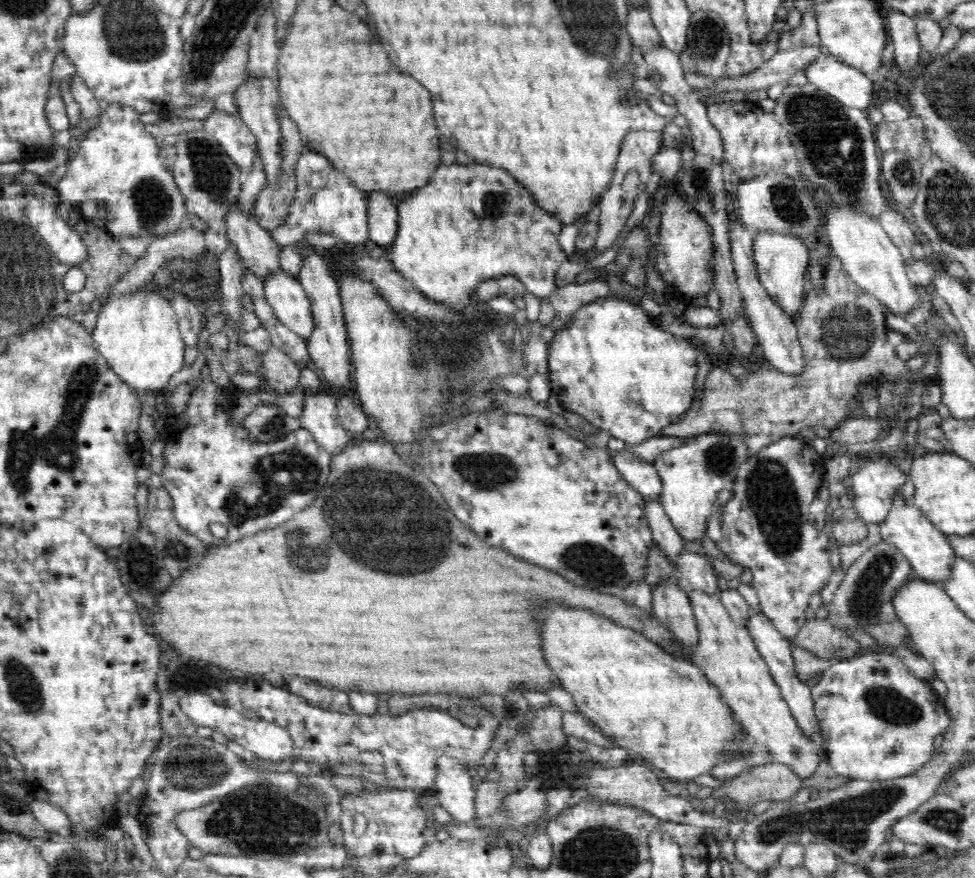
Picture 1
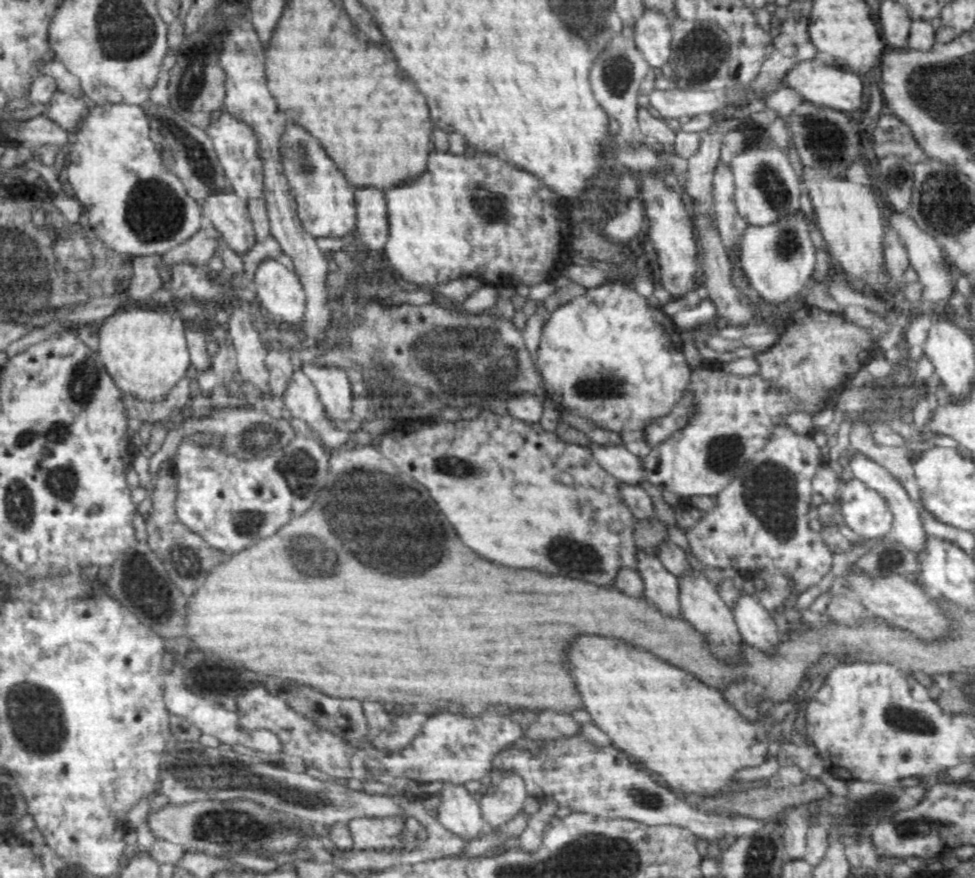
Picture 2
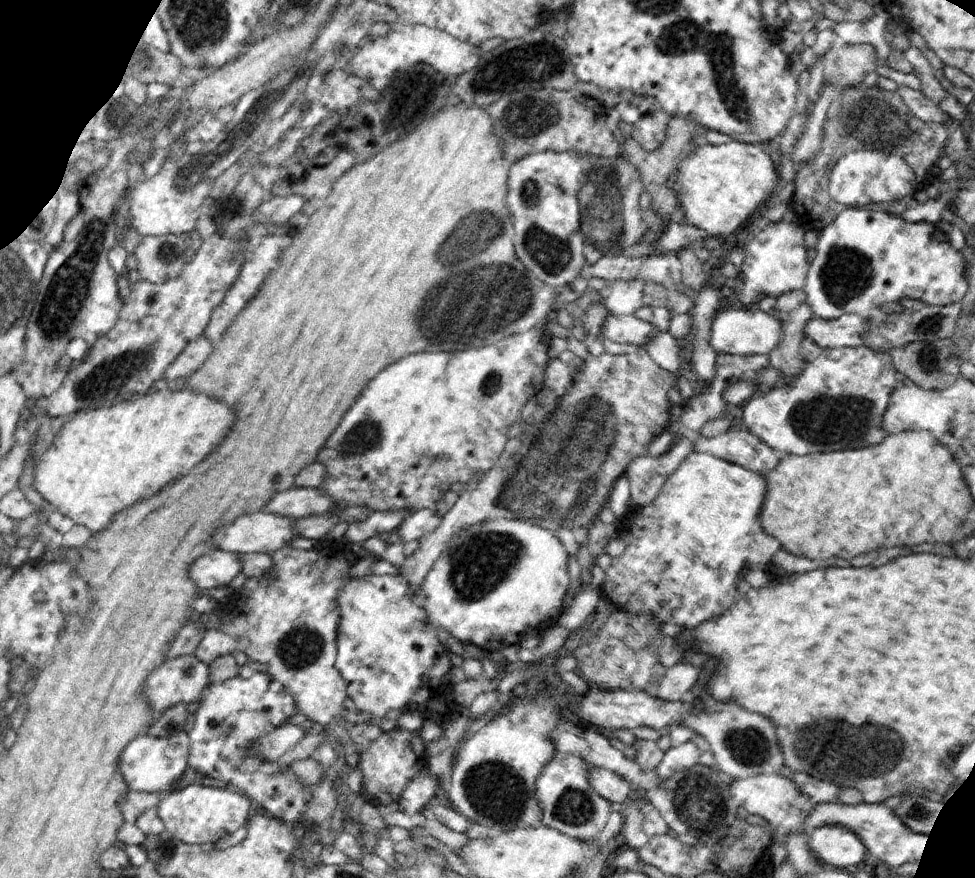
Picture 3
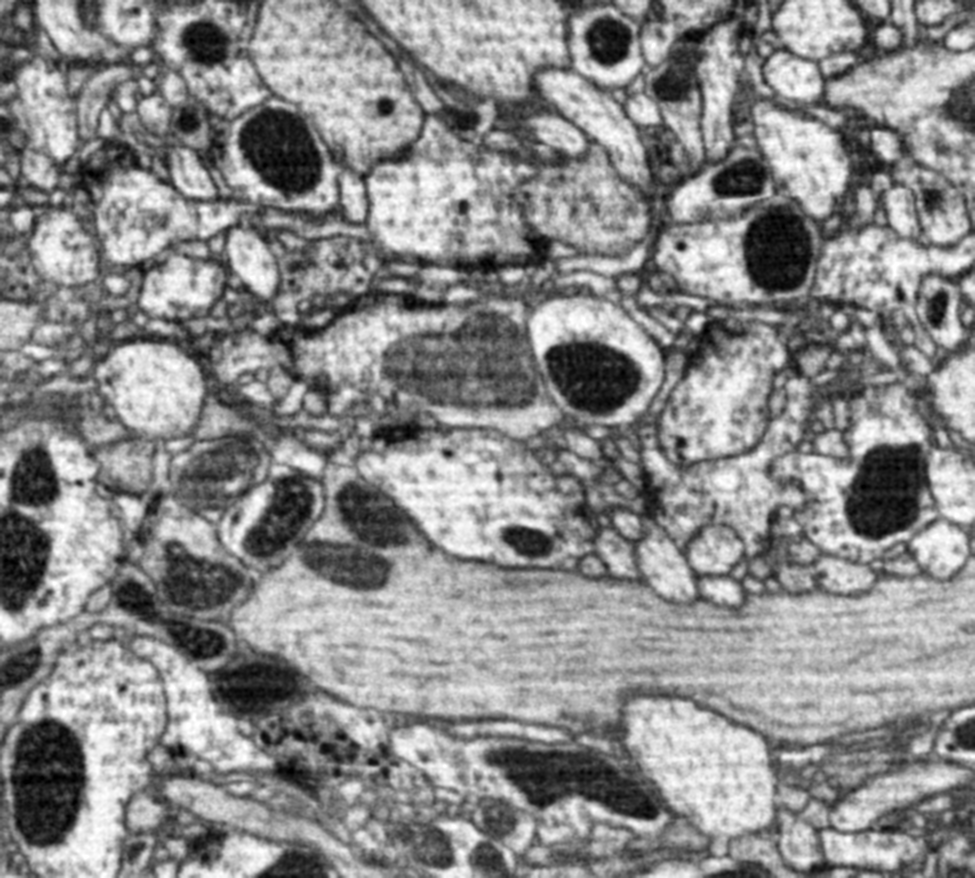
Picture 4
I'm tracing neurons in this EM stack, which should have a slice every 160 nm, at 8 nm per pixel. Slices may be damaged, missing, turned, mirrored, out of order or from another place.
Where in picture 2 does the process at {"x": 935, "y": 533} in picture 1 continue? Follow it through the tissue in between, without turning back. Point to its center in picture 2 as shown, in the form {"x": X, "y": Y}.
{"x": 907, "y": 529}

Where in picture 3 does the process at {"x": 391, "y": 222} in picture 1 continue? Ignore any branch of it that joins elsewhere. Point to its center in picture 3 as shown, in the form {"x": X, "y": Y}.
{"x": 742, "y": 449}

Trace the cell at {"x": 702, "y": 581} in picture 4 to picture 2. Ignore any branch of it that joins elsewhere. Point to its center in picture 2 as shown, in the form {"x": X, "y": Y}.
{"x": 757, "y": 626}

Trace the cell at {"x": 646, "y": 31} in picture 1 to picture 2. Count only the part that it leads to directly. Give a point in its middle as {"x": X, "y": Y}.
{"x": 628, "y": 3}

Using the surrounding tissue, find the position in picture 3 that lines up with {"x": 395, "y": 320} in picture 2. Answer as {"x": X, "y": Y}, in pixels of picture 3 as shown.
{"x": 637, "y": 422}

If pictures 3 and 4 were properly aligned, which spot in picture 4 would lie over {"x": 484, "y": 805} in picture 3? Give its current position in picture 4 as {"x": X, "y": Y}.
{"x": 802, "y": 251}

